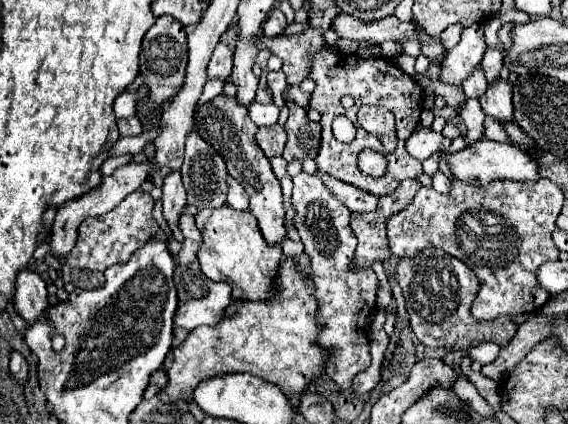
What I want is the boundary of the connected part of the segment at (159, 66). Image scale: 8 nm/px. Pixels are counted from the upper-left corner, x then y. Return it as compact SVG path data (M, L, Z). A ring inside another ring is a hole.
M159 16L157 22L149 28L149 32L143 38L141 46L141 74L145 78L145 84L149 86L149 96L147 100L139 100L141 114L147 114L149 110L161 106L169 98L173 98L183 82L185 82L185 68L187 68L187 32L185 26L171 18L171 16Z

